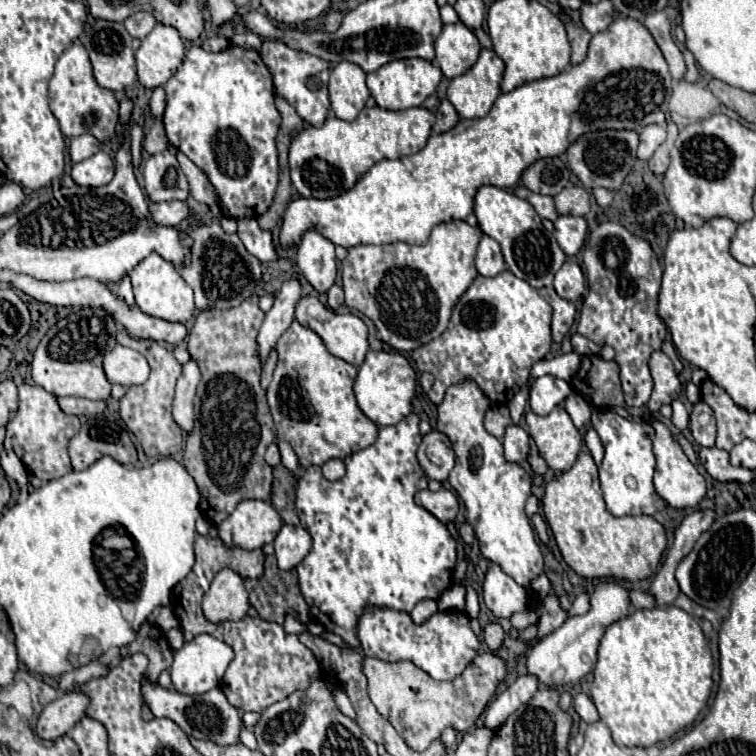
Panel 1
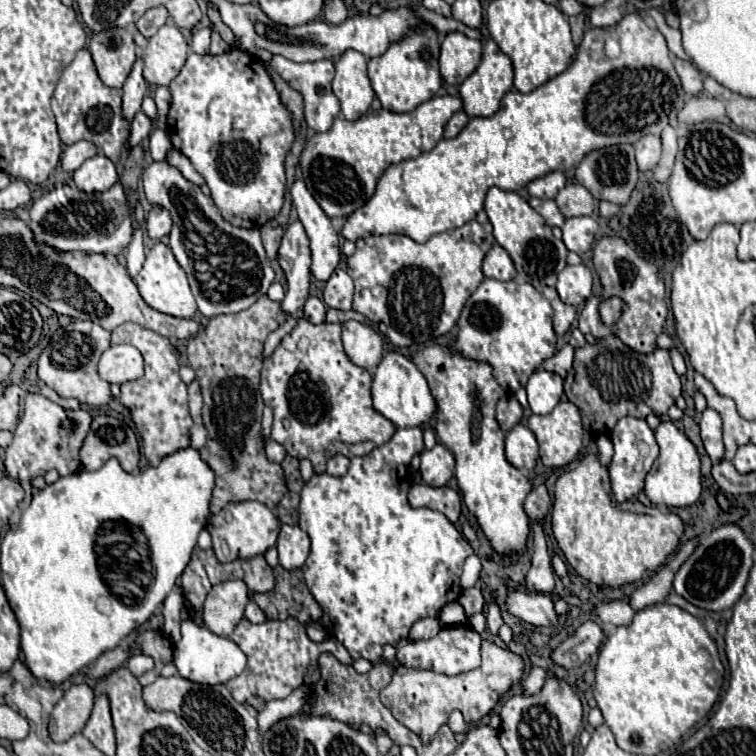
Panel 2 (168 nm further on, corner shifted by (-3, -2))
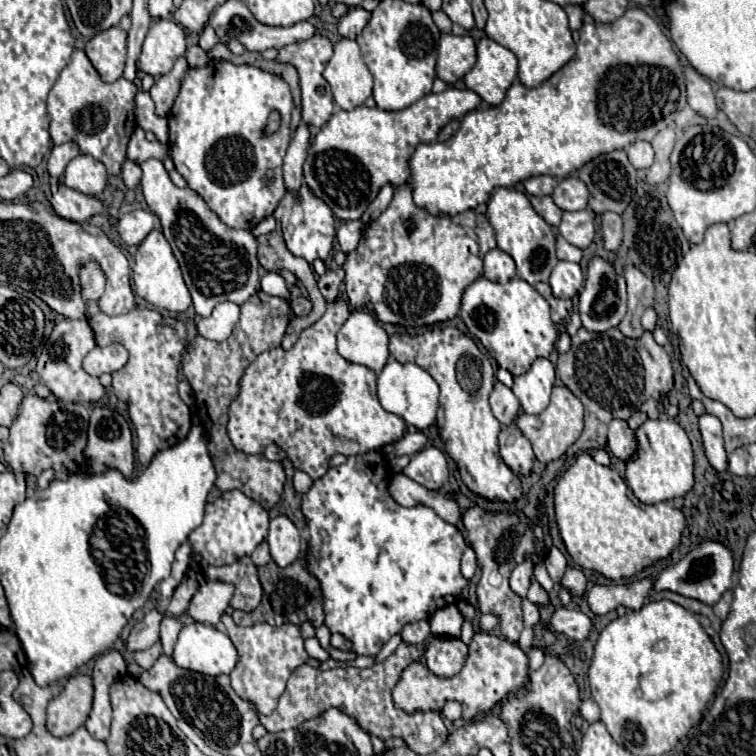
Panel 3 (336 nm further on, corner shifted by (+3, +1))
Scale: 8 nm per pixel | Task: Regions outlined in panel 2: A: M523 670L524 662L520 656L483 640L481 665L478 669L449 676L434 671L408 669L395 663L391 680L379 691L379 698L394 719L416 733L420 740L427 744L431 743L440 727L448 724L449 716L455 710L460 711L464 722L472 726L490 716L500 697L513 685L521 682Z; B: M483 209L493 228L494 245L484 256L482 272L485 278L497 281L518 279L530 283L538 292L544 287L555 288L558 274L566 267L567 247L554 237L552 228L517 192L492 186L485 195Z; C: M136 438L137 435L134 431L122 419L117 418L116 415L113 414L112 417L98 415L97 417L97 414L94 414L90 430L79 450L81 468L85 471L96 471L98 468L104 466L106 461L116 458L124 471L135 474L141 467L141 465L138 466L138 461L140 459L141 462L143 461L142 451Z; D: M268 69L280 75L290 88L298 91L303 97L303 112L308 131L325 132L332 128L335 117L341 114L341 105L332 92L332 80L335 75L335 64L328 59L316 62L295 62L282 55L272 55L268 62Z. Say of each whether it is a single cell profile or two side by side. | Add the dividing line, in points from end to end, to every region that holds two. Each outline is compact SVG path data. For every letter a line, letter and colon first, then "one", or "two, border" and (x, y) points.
A: one
B: two, border (494, 242), (497, 242), (509, 256), (517, 276)
C: one
D: one

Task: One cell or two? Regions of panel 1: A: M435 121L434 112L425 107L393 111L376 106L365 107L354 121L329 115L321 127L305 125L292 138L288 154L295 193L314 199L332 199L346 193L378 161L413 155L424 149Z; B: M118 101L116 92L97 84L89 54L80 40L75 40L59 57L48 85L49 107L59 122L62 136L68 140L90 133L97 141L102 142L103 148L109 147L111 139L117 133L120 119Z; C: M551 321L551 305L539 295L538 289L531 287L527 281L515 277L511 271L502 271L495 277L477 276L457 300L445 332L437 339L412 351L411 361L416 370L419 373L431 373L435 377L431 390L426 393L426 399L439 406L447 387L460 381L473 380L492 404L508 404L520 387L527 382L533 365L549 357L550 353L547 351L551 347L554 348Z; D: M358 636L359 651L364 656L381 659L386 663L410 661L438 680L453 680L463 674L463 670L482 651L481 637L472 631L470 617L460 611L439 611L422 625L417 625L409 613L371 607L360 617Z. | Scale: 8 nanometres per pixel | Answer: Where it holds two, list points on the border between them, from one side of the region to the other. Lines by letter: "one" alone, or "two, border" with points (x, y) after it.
A: one
B: one
C: one
D: one

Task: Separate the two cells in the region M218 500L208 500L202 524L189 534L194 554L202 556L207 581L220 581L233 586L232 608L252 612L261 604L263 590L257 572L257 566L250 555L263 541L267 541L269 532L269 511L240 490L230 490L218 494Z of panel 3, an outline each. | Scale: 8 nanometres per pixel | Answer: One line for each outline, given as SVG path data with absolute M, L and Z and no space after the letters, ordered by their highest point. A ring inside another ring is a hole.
M230 490L218 494L218 500L208 500L202 524L189 534L194 554L202 556L203 564L223 566L235 562L235 559L249 556L263 541L267 541L269 532L269 511L240 490Z
M249 556L235 559L235 562L212 566L204 564L208 574L207 581L220 581L233 586L232 608L252 612L261 604L263 590L257 572L257 566Z

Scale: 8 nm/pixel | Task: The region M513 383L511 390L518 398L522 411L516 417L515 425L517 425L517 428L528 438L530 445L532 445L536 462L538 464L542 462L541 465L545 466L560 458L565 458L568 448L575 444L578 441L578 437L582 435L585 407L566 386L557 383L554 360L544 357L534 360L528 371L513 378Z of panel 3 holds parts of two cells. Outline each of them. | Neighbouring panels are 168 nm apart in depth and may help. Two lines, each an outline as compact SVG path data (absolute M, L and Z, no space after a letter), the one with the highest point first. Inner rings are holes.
M552 358L534 360L530 369L513 378L511 390L518 398L521 411L526 414L540 414L549 405L551 390L557 383Z
M556 383L551 390L548 407L540 414L519 413L515 425L532 445L536 462L538 464L542 462L541 465L545 466L560 458L565 458L568 448L578 441L584 429L584 414L585 407L582 402L566 386Z

